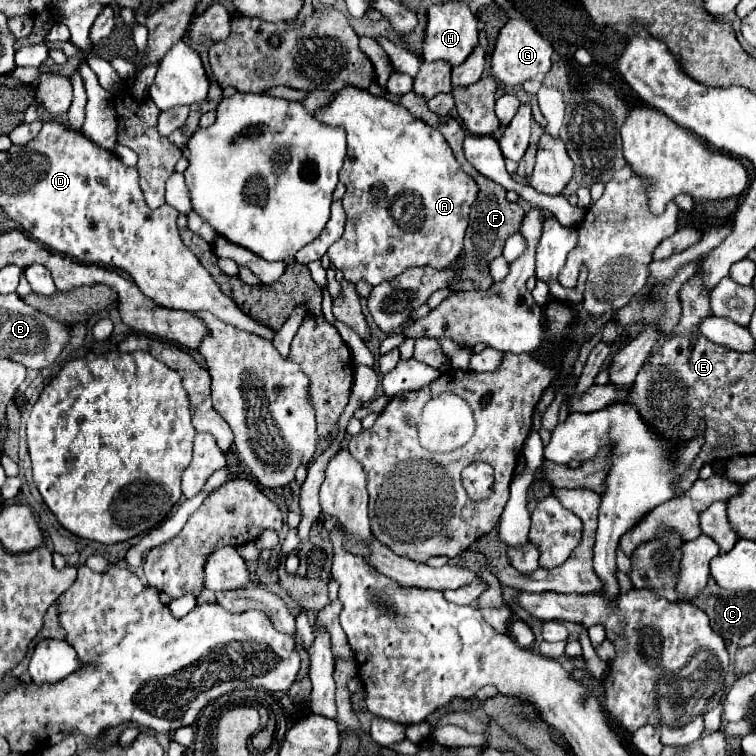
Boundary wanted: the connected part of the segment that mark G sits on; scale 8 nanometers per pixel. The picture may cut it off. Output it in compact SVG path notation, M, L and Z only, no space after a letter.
M509 20L499 30L499 36L497 36L495 52L493 52L493 58L491 58L493 78L503 82L505 86L523 84L525 80L547 74L551 64L553 64L551 56L553 56L553 46L539 32L533 30L531 22L527 22L527 20Z

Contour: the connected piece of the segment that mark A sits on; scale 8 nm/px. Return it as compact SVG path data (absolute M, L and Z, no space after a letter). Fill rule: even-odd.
M345 88L341 92L335 94L335 100L321 108L315 118L319 120L325 120L325 124L333 124L333 126L343 126L345 132L347 132L347 156L345 156L345 162L339 170L339 180L347 186L347 192L343 196L343 206L345 206L345 212L347 212L347 226L345 226L345 232L343 236L327 250L329 258L331 258L331 264L343 272L345 280L351 280L351 282L359 282L361 278L367 280L369 284L381 284L381 282L389 282L393 280L395 276L399 276L401 272L405 272L407 268L411 266L431 266L431 268L445 268L447 264L451 264L455 260L455 256L459 256L459 252L463 250L463 238L465 238L465 232L467 232L467 224L469 224L469 208L471 204L475 202L477 198L477 184L471 176L467 176L459 162L455 160L449 144L445 142L445 138L441 136L439 130L427 126L425 122L417 120L411 112L407 112L403 106L399 104L393 104L381 96L371 96L369 92L365 90L359 90L359 88Z

